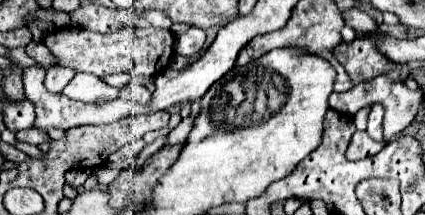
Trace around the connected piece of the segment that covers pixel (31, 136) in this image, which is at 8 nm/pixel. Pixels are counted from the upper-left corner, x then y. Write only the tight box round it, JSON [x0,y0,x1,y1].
[17,128,49,144]

